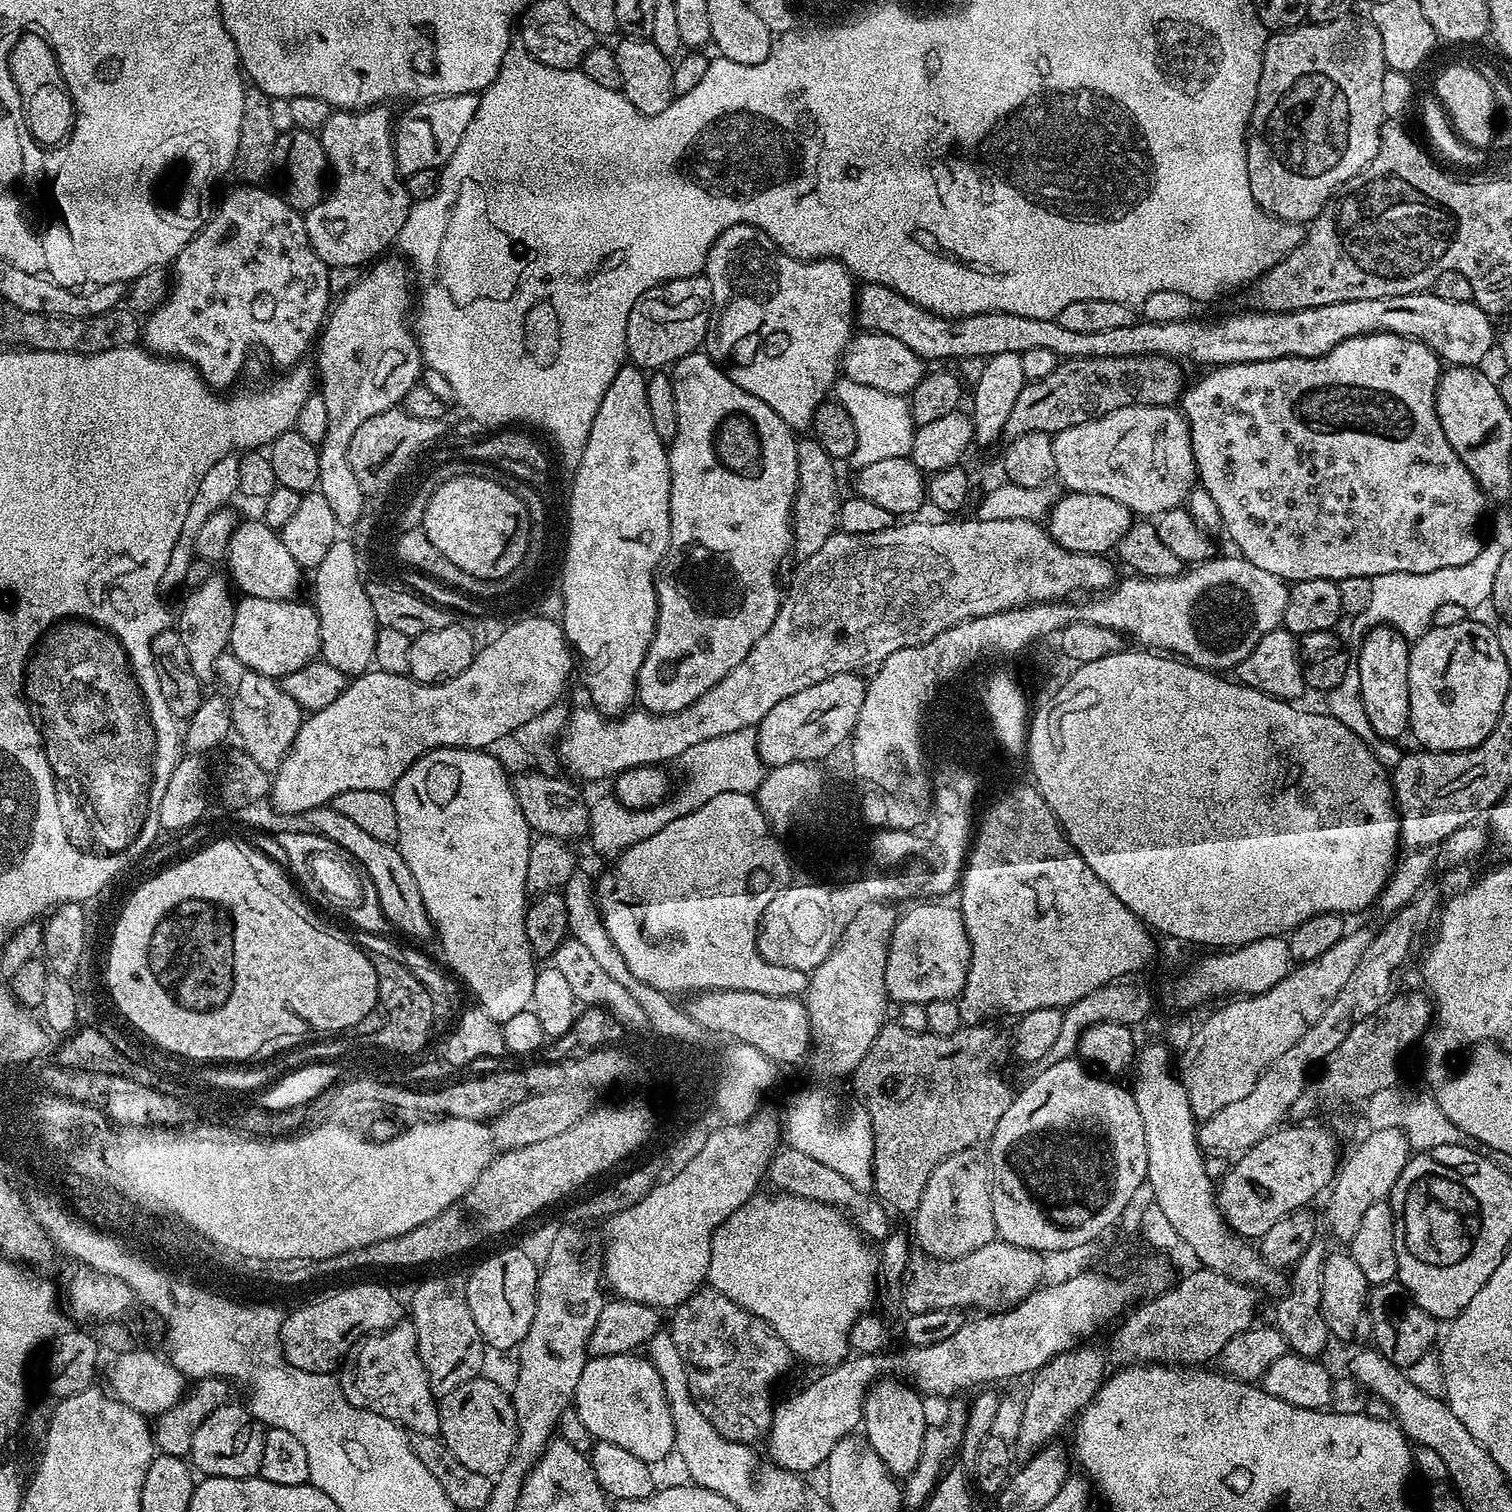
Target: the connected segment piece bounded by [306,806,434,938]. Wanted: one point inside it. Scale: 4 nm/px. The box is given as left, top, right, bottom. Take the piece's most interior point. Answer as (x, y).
(398, 894)

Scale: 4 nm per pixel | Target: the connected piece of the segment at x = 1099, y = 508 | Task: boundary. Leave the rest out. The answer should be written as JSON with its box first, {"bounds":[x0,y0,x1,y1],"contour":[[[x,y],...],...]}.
{"bounds":[1046,492,1134,556],"contour":[[[1068,492],[1065,500],[1055,505],[1046,517],[1046,531],[1060,545],[1071,552],[1089,552],[1091,556],[1108,554],[1115,549],[1120,540],[1130,530],[1134,514],[1122,502],[1106,498],[1106,494],[1089,492]]]}

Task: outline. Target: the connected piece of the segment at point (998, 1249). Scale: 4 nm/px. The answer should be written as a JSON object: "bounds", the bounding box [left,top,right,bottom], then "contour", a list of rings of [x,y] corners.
{"bounds":[904,1238,1038,1312],"contour":[[[999,1238],[953,1260],[937,1260],[934,1256],[920,1254],[910,1265],[910,1275],[907,1277],[904,1290],[904,1304],[908,1312],[947,1308],[1000,1310],[1036,1291],[1036,1260],[1038,1253],[1034,1250],[1019,1248]]]}

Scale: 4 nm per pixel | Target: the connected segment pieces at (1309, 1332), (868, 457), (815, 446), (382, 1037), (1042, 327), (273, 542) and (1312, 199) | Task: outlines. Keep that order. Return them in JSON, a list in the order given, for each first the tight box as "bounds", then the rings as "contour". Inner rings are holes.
[{"bounds":[1274,1242,1330,1357],"contour":[[[1320,1242],[1311,1244],[1306,1254],[1302,1254],[1302,1258],[1296,1261],[1290,1272],[1292,1281],[1288,1284],[1288,1293],[1276,1304],[1274,1327],[1285,1339],[1287,1347],[1298,1356],[1323,1357],[1323,1352],[1328,1348],[1328,1340],[1330,1341],[1330,1333],[1320,1309],[1320,1287],[1322,1286],[1320,1266],[1326,1255],[1326,1248],[1323,1248],[1322,1244]]]},{"bounds":[834,379,914,469],"contour":[[[837,379],[834,385],[834,398],[846,406],[846,414],[854,421],[854,434],[858,434],[858,446],[850,458],[857,469],[870,466],[881,458],[898,458],[908,456],[912,450],[914,425],[912,415],[907,410],[900,412],[892,408],[893,401],[884,392],[874,390],[874,386],[862,386],[853,380]]]},{"bounds":[792,439,842,561],"contour":[[[801,439],[798,450],[798,490],[792,503],[792,552],[797,561],[809,560],[838,530],[842,493],[836,485],[837,465],[819,440]]]},{"bounds":[370,950,434,1049],"contour":[[[378,950],[371,953],[370,959],[374,966],[374,974],[378,978],[378,998],[376,1003],[381,1009],[384,1008],[387,1014],[382,1028],[373,1031],[372,1035],[375,1041],[382,1048],[389,1048],[390,1046],[416,1048],[416,1044],[421,1044],[423,1049],[427,1049],[430,1044],[428,1035],[432,1032],[434,1001],[426,990],[426,986],[422,986],[422,982],[418,982],[418,978],[414,978],[414,974],[410,974],[410,970],[406,970],[406,966],[402,966],[402,962],[394,962],[394,958],[390,958]],[[394,1012],[398,1012],[398,1020],[392,1014]]]},{"bounds":[854,282,1498,366],"contour":[[[867,282],[859,285],[856,294],[856,310],[854,313],[854,320],[863,331],[877,332],[878,334],[890,334],[894,338],[898,338],[898,342],[903,342],[905,346],[910,346],[910,350],[914,350],[914,354],[918,354],[921,360],[931,362],[931,360],[952,360],[955,356],[980,356],[979,358],[987,358],[994,354],[1010,354],[1011,352],[1025,352],[1026,350],[1054,350],[1054,354],[1058,354],[1063,359],[1073,360],[1074,358],[1122,358],[1123,356],[1165,356],[1177,362],[1185,362],[1189,360],[1192,364],[1208,364],[1204,366],[1219,366],[1222,364],[1249,364],[1250,362],[1266,362],[1267,360],[1277,360],[1278,358],[1290,358],[1291,356],[1301,356],[1302,358],[1314,358],[1315,356],[1324,356],[1330,350],[1334,350],[1334,346],[1338,346],[1342,342],[1346,342],[1350,338],[1358,338],[1359,336],[1369,336],[1375,332],[1389,332],[1390,334],[1398,334],[1405,336],[1411,340],[1417,340],[1425,344],[1431,352],[1435,352],[1440,357],[1441,361],[1447,362],[1452,366],[1480,366],[1483,365],[1483,360],[1487,358],[1488,351],[1493,351],[1494,345],[1498,340],[1498,332],[1492,329],[1494,324],[1493,317],[1489,316],[1484,309],[1479,308],[1472,300],[1466,302],[1446,302],[1446,298],[1438,298],[1434,293],[1429,290],[1426,292],[1415,292],[1414,294],[1406,294],[1405,296],[1387,296],[1386,298],[1366,298],[1365,300],[1347,300],[1346,302],[1334,302],[1330,306],[1314,306],[1306,310],[1298,310],[1297,312],[1265,312],[1263,310],[1255,310],[1256,312],[1244,312],[1241,316],[1228,316],[1225,320],[1212,320],[1207,324],[1204,320],[1193,318],[1190,320],[1183,320],[1182,322],[1150,322],[1149,320],[1141,319],[1135,324],[1130,326],[1121,326],[1115,330],[1101,330],[1092,332],[1091,334],[1082,334],[1075,330],[1070,330],[1066,326],[1062,326],[1058,321],[1047,320],[1046,318],[1024,318],[1022,314],[1006,314],[1005,312],[983,312],[982,314],[974,314],[973,316],[961,316],[952,319],[946,316],[940,316],[936,312],[926,310],[922,306],[918,306],[910,298],[906,298],[902,294],[898,294],[898,290],[890,290],[890,286],[882,286],[881,284],[869,284]]]},{"bounds":[227,519,301,600],"contour":[[[245,519],[236,527],[228,546],[227,564],[229,572],[227,575],[231,583],[237,589],[240,587],[239,591],[245,596],[271,600],[295,600],[301,595],[299,593],[301,566],[298,562],[294,562],[290,550],[286,550],[286,546],[280,540],[279,531],[265,524],[263,519]]]},{"bounds":[1246,14,1386,226],"contour":[[[1356,14],[1343,16],[1338,18],[1338,22],[1322,22],[1321,24],[1303,22],[1295,28],[1273,31],[1269,35],[1268,43],[1264,45],[1262,74],[1258,82],[1256,105],[1252,111],[1252,123],[1248,126],[1246,137],[1246,170],[1250,178],[1250,194],[1254,194],[1258,206],[1262,206],[1271,216],[1277,216],[1278,219],[1286,220],[1289,224],[1304,226],[1311,222],[1337,191],[1348,181],[1353,180],[1371,162],[1374,154],[1378,154],[1380,127],[1386,119],[1382,110],[1382,78],[1386,71],[1382,54],[1382,34],[1378,34],[1371,19],[1359,20],[1358,16]]]}]

